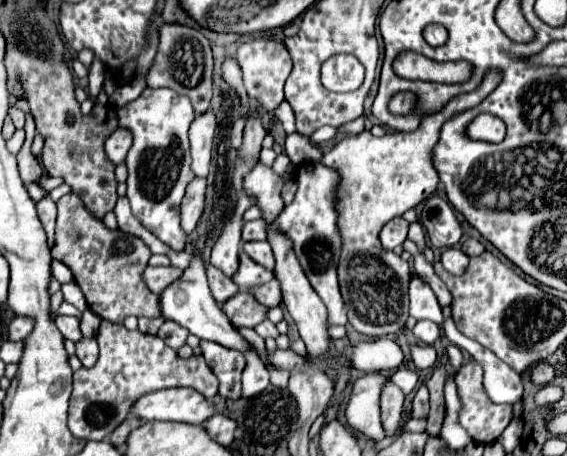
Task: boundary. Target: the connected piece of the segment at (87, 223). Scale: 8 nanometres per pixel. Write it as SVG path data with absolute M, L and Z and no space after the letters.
M65 194L57 202L57 226L53 258L61 260L71 272L77 286L83 290L89 308L109 322L123 322L127 316L157 318L159 296L151 294L141 280L141 274L151 256L149 248L135 236L123 232L111 232L103 222L95 220L75 194Z

